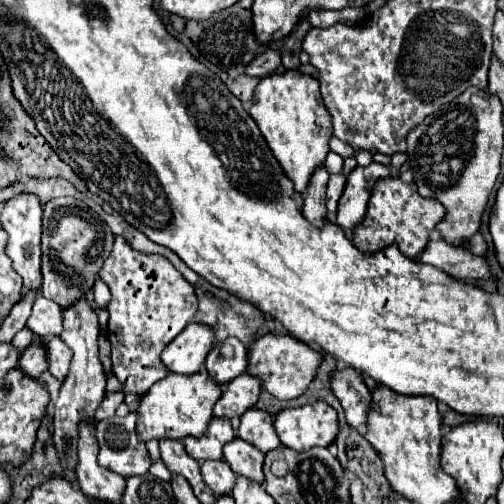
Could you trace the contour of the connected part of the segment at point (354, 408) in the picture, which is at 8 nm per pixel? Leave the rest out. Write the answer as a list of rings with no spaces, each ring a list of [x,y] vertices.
[[[344,367],[332,375],[332,391],[340,399],[346,421],[360,433],[366,427],[366,415],[370,413],[370,389],[366,389],[362,377],[352,367]]]

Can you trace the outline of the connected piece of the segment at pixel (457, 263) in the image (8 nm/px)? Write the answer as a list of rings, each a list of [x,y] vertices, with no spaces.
[[[442,239],[430,241],[420,255],[420,263],[434,265],[454,279],[484,279],[490,277],[484,257],[474,255],[466,247],[454,247]]]

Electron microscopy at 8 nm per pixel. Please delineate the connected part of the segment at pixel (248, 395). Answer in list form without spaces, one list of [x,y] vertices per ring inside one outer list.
[[[246,371],[238,375],[238,379],[232,379],[226,385],[224,395],[214,405],[214,417],[240,417],[246,409],[254,407],[260,397],[260,379],[254,379],[254,375],[248,375]]]

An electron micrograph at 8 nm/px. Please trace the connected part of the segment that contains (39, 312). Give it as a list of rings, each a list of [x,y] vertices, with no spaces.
[[[38,295],[26,327],[30,327],[36,337],[60,335],[62,333],[62,309],[54,301]]]

